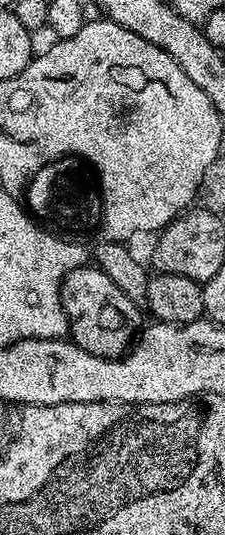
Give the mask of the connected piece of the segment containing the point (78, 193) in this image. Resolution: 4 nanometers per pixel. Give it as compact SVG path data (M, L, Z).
M73 156L58 158L40 168L40 172L34 174L24 191L24 205L43 227L62 236L82 236L78 234L86 234L89 230L97 231L102 221L102 193L98 190L98 183L93 173Z

